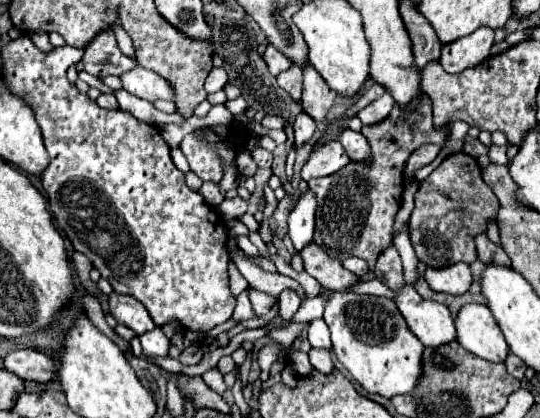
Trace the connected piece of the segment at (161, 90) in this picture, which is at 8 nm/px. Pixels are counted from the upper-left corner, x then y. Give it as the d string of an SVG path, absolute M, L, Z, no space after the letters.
M134 67L130 73L124 73L120 79L128 93L132 93L140 99L146 99L150 103L154 103L158 99L164 99L164 101L176 99L174 87L164 77L160 77L154 71L144 69L144 67Z

